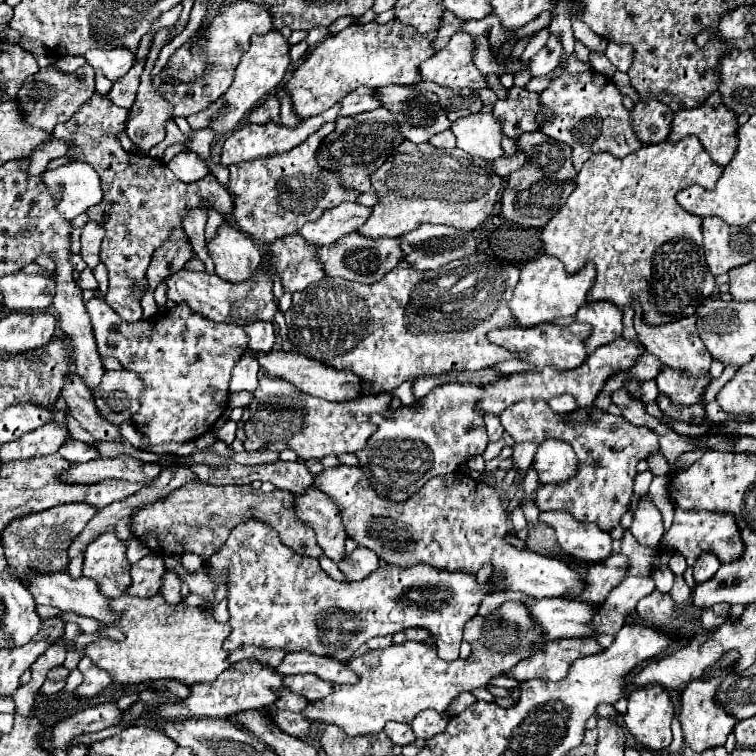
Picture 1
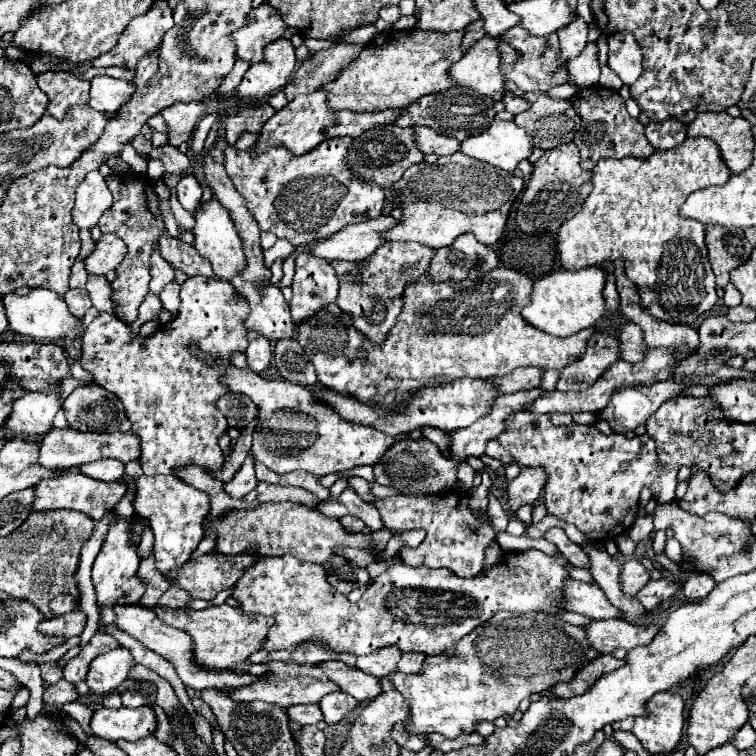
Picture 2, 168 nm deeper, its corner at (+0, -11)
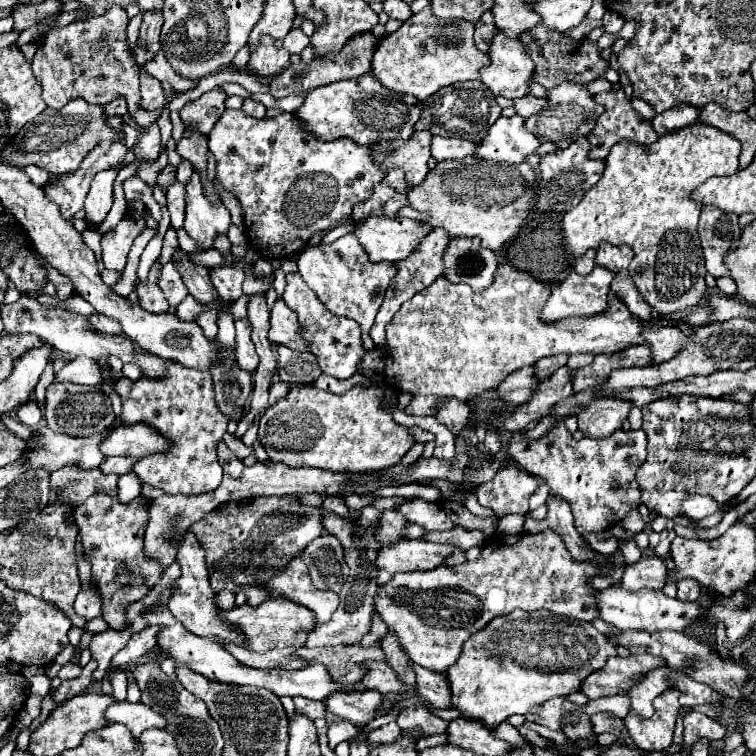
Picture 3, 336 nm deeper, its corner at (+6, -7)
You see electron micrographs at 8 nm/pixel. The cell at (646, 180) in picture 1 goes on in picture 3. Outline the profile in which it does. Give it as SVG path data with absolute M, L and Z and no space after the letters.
M693 124L681 130L675 130L655 144L639 146L635 142L619 142L615 144L607 158L605 170L599 182L583 196L583 200L563 216L563 238L575 258L581 258L587 250L597 250L601 242L609 242L613 246L631 246L635 250L633 264L629 266L629 274L633 276L635 286L643 294L643 300L661 316L671 316L675 312L685 312L689 308L699 306L707 292L705 284L705 258L703 248L697 234L697 222L701 214L701 204L691 200L691 192L703 184L711 176L729 176L739 170L737 156L741 152L741 144L731 134L725 134L707 124Z

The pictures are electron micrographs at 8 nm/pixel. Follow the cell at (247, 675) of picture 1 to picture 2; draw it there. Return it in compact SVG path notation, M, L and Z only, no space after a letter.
M277 664L277 672L269 674L269 678L265 680L257 680L255 684L241 688L241 690L227 690L225 694L233 696L235 700L243 700L243 702L251 702L251 700L263 700L263 702L271 702L271 704L281 704L283 708L295 706L295 704L313 704L319 702L325 694L335 692L337 684L331 684L327 680L327 676L315 666L315 664Z

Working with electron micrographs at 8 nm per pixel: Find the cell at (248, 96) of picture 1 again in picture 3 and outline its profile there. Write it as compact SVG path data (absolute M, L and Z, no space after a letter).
M263 36L259 48L251 54L251 60L247 64L247 70L251 70L257 76L273 78L289 64L289 52L271 40L271 36Z

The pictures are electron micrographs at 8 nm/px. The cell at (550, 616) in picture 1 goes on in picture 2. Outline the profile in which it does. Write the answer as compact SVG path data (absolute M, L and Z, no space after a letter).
M599 620L585 626L589 642L603 654L611 654L615 648L635 648L649 644L653 636L661 630L655 624L631 624L625 620Z

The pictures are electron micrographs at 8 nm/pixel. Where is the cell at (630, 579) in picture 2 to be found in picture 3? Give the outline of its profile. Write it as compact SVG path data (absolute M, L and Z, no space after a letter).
M649 556L635 564L625 566L621 586L629 592L637 592L643 588L661 590L665 586L665 572L667 572L667 568L665 568L663 560L657 556Z

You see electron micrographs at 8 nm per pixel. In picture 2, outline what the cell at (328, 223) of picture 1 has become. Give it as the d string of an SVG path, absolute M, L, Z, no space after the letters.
M379 216L375 220L367 220L361 224L353 224L333 234L329 240L321 240L313 244L311 254L325 260L347 260L347 262L363 262L373 252L385 244L383 232L397 224L391 216Z

